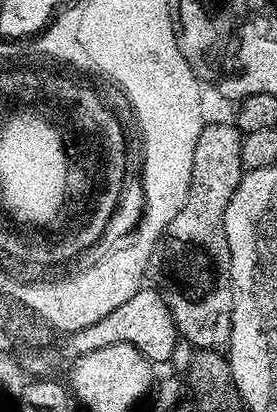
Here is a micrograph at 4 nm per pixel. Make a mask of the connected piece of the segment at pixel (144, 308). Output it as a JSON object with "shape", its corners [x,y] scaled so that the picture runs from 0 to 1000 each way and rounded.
{"shape":[[[509,697],[440,745],[412,745],[383,774],[354,774],[325,794],[249,808],[227,820],[231,857],[249,871],[278,871],[339,854],[343,847],[397,842],[401,835],[477,835],[534,876],[570,881],[617,879],[621,854],[643,825],[635,786],[614,765],[614,745],[592,733],[592,718],[560,697]]]}

